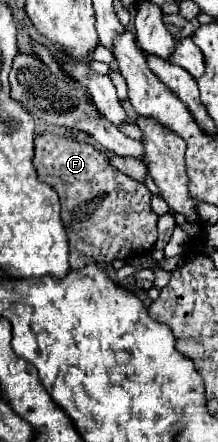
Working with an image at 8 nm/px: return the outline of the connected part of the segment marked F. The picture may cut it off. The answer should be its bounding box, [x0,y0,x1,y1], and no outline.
[32,134,158,268]

